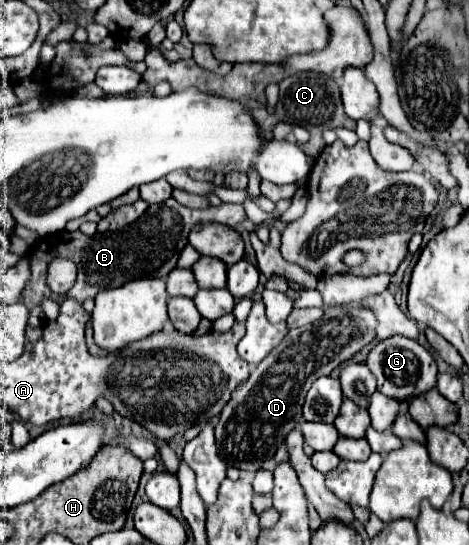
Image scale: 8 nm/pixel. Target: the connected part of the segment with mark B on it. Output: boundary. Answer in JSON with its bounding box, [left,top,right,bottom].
[23,199,247,329]

